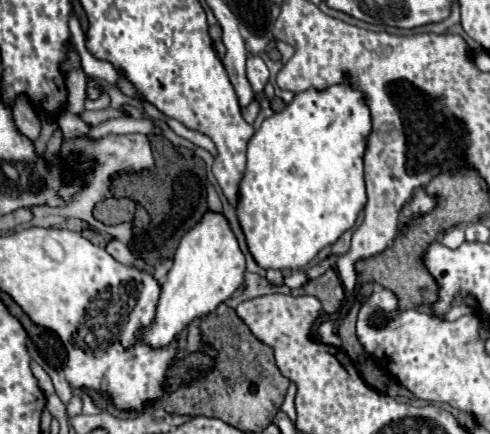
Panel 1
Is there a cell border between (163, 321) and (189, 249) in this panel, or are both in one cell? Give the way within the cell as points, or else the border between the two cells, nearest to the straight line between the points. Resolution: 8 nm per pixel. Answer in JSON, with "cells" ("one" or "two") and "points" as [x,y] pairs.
{"cells":"one","points":[[184,297]]}

